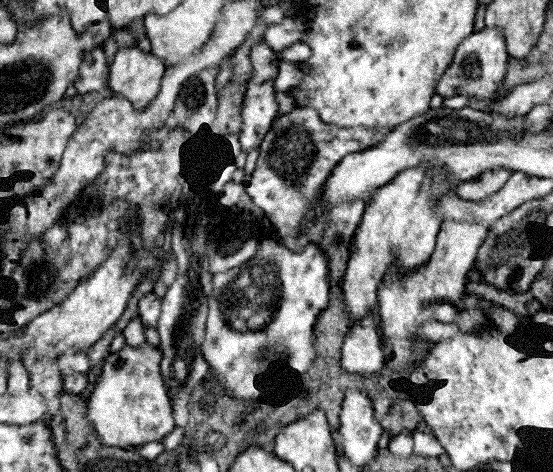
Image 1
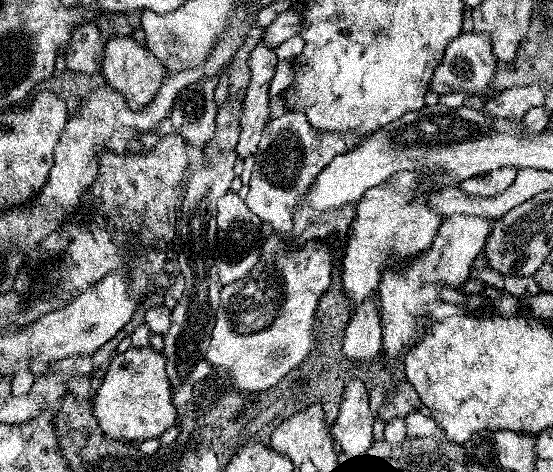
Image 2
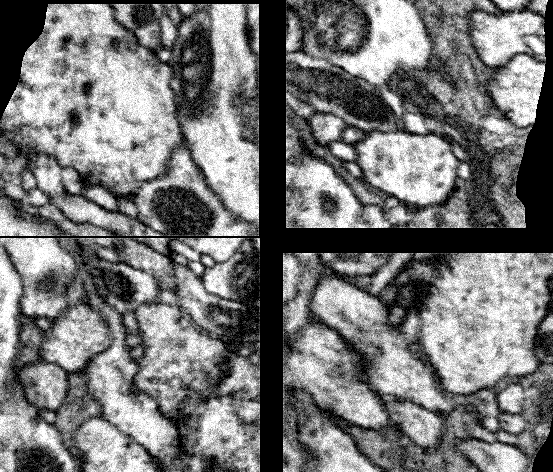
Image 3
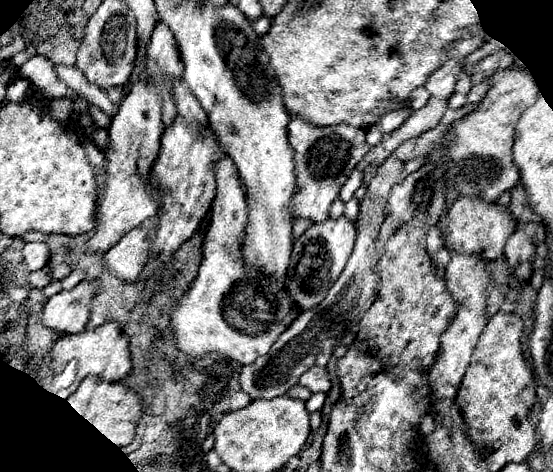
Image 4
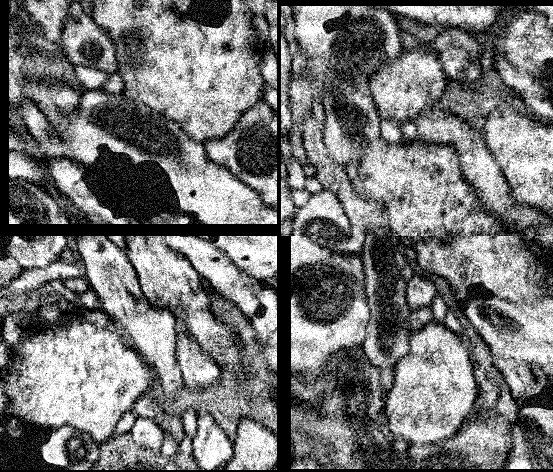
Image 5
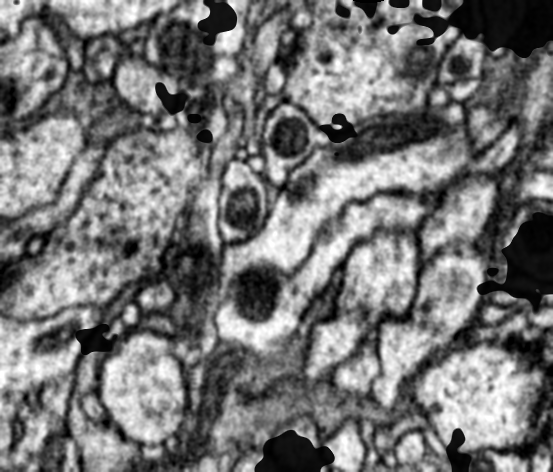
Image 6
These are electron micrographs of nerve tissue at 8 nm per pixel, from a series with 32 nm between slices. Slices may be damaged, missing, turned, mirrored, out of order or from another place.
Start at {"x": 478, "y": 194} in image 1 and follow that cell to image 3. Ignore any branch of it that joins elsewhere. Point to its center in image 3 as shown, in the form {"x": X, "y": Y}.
{"x": 289, "y": 276}

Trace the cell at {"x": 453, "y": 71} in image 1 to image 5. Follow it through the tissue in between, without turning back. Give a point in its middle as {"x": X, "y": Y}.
{"x": 85, "y": 44}

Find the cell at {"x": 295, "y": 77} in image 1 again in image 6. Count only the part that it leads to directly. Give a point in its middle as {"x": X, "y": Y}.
{"x": 274, "y": 82}

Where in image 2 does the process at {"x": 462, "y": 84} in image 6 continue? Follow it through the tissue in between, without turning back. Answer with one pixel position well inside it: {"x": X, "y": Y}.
{"x": 453, "y": 101}

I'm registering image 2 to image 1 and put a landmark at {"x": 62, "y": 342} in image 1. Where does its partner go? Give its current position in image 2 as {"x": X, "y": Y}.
{"x": 71, "y": 343}

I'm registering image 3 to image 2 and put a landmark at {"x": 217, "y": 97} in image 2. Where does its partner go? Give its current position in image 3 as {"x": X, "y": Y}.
{"x": 109, "y": 258}

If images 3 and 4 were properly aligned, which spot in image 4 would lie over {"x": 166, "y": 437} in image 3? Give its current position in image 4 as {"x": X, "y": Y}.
{"x": 440, "y": 377}

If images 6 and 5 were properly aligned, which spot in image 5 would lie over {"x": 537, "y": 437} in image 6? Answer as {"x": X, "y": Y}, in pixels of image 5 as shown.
{"x": 20, "y": 410}

